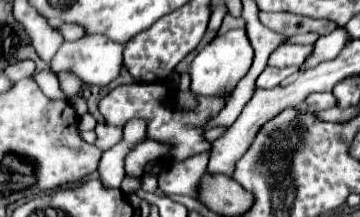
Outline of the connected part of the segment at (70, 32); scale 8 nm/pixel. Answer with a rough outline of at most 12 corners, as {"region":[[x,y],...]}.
{"region":[[63,24],[58,28],[64,40],[75,41],[85,34],[77,24]]}

